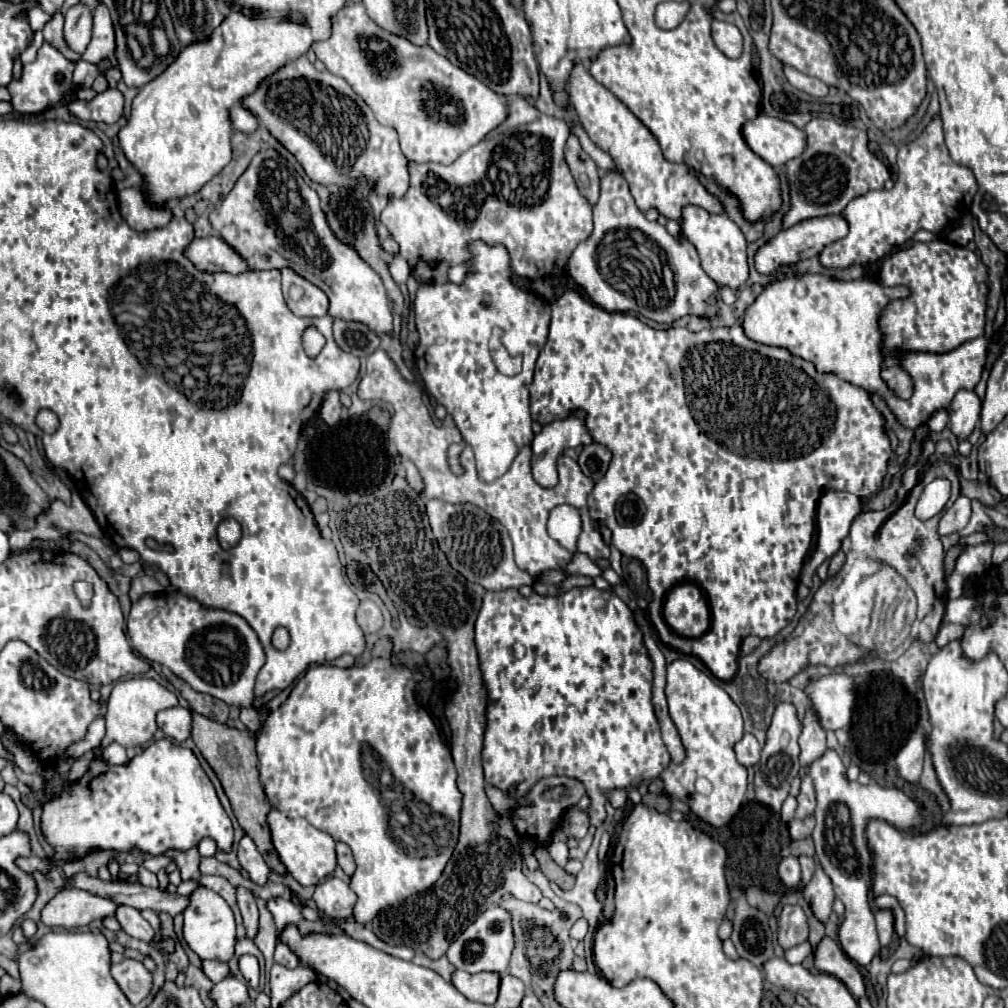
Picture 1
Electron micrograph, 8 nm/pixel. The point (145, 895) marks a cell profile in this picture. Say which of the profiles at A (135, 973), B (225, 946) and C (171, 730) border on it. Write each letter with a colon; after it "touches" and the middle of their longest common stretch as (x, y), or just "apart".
A: apart
B: touches (186, 906)
C: apart

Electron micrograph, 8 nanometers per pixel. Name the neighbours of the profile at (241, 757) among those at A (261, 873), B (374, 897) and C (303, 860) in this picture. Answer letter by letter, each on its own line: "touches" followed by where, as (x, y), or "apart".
A: touches (258, 850)
B: touches (259, 773)
C: touches (272, 842)

